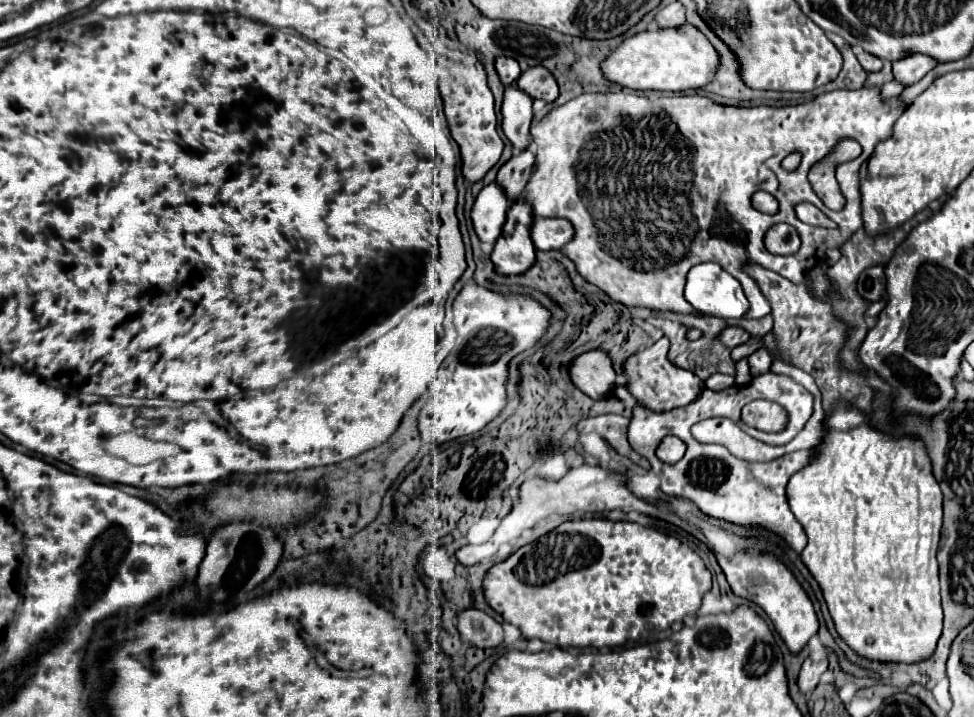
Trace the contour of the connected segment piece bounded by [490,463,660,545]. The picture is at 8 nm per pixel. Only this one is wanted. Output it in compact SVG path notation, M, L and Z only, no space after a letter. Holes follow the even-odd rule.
M584 463L578 467L578 470L570 469L568 475L560 481L546 481L546 479L526 479L520 487L520 515L516 515L516 507L512 509L510 515L504 517L502 525L498 527L498 531L492 535L490 541L498 541L502 543L512 543L520 537L520 533L524 531L524 527L534 527L534 523L540 517L540 513L558 513L558 511L576 511L576 509L584 509L588 513L602 513L602 511L612 511L612 509L622 509L624 513L630 511L638 511L638 513L646 513L646 515L660 515L656 507L648 505L646 501L638 499L632 491L626 489L624 485L624 475L622 473L612 473L612 471L604 471L602 466L594 465L589 467L588 463ZM506 519L520 519L518 523L506 523ZM528 519L534 519L528 523Z

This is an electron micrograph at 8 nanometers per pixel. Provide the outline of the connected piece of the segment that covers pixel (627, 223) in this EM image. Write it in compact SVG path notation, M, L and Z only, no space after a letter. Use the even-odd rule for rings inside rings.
M872 85L872 87L862 87L862 89L840 89L840 91L830 91L830 93L822 93L818 95L816 99L812 101L806 101L806 103L800 103L800 105L788 105L788 107L766 107L766 105L758 105L758 107L732 107L732 105L718 105L714 103L712 99L708 97L702 97L702 95L638 95L638 93L622 93L622 91L616 91L616 93L584 93L584 95L578 95L570 101L566 101L564 105L558 105L554 107L538 125L532 127L532 137L534 137L534 143L538 145L538 151L536 151L536 165L534 165L534 171L530 175L530 181L524 189L524 197L528 199L528 203L532 205L534 209L534 217L564 217L568 221L572 221L574 229L576 229L576 235L574 239L562 247L562 251L576 263L578 271L594 285L598 285L602 291L606 291L614 301L622 303L622 305L628 305L628 307L650 307L650 309L660 309L660 311L674 311L674 313L694 313L694 307L688 305L688 301L682 297L684 293L684 285L686 285L686 275L688 275L688 269L692 269L692 265L698 265L702 261L716 261L722 269L726 269L728 273L732 273L740 285L742 285L743 291L750 303L749 311L744 315L746 319L762 319L766 315L770 315L771 307L768 305L768 301L764 299L764 295L760 293L756 281L752 277L748 277L744 273L744 263L760 263L762 267L768 267L776 273L780 273L782 277L794 281L796 285L802 283L802 277L804 277L804 271L810 271L812 267L816 267L818 263L822 263L824 259L824 251L826 249L836 249L836 247L842 247L854 231L860 229L860 191L858 191L858 169L860 165L872 155L874 147L888 139L892 135L892 125L896 123L896 119L908 109L908 105L900 99L900 97L890 97L890 99L882 99L880 95L880 87L878 85ZM842 137L852 137L852 139L858 139L858 143L862 145L862 155L854 161L848 161L848 163L842 163L838 165L836 169L836 179L838 179L838 185L840 185L840 191L844 195L846 205L842 211L832 211L828 209L822 199L814 193L810 181L808 181L808 169L818 161L822 159L836 143L838 139ZM794 149L800 149L802 153L802 163L796 171L786 171L780 167L780 161L792 153ZM756 191L768 191L770 195L776 197L776 201L780 203L780 209L776 215L766 215L766 213L760 213L758 209L752 207L752 195ZM800 201L812 201L816 207L820 207L830 219L834 219L838 223L838 229L822 229L822 227L812 227L812 225L806 225L802 223L798 217L796 217L796 211L794 207L800 203ZM776 223L788 223L792 227L796 227L800 239L802 239L802 245L800 245L800 251L794 253L794 255L786 255L786 257L778 257L778 255L772 255L766 251L764 247L764 233L770 229L770 225L776 225Z

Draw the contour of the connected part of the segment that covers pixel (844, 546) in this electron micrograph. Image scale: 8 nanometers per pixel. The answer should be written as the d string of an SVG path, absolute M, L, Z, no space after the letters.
M836 401L830 415L824 419L824 437L822 443L814 447L814 457L794 473L788 481L788 501L794 517L800 521L808 535L808 545L802 551L802 563L808 567L812 577L818 581L828 611L832 615L836 633L844 639L844 643L856 651L860 657L878 663L922 663L934 655L936 643L942 633L942 605L940 605L940 583L938 583L938 563L936 563L936 547L942 527L942 493L940 485L932 475L932 463L926 449L926 443L918 435L890 435L872 425L870 415L856 407L852 401Z

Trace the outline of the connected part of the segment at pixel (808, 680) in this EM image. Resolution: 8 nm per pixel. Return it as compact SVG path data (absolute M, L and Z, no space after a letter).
M806 659L806 661L802 663L800 673L798 673L800 693L802 693L802 695L810 693L810 691L820 683L820 677L822 677L822 673L824 673L826 669L828 669L828 661L826 661L826 659L824 659L824 661L818 661L818 663Z

